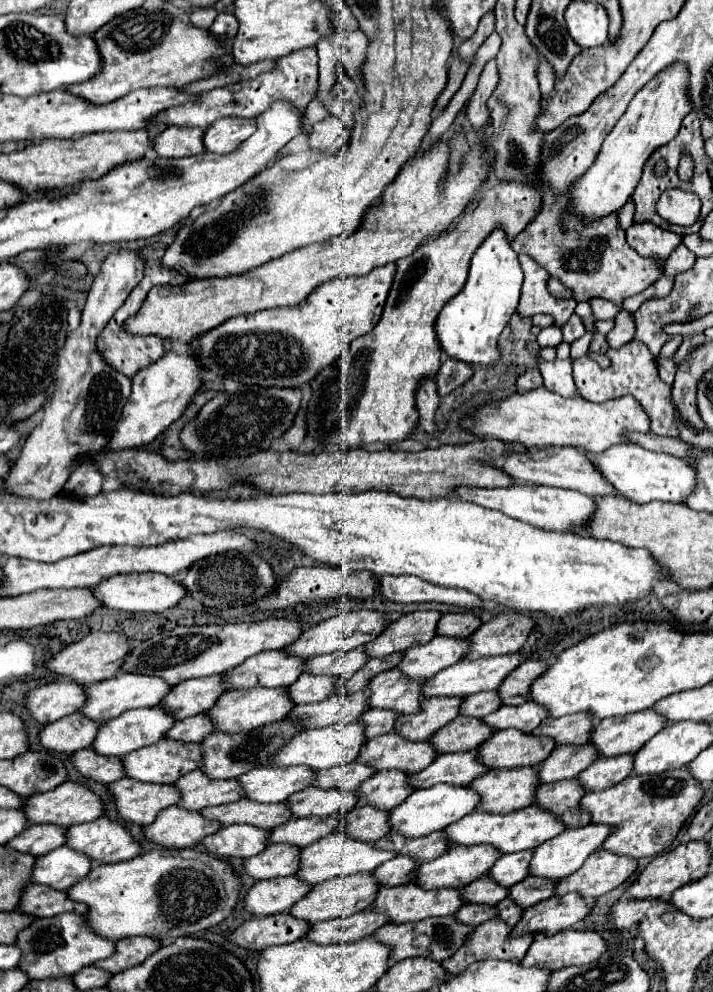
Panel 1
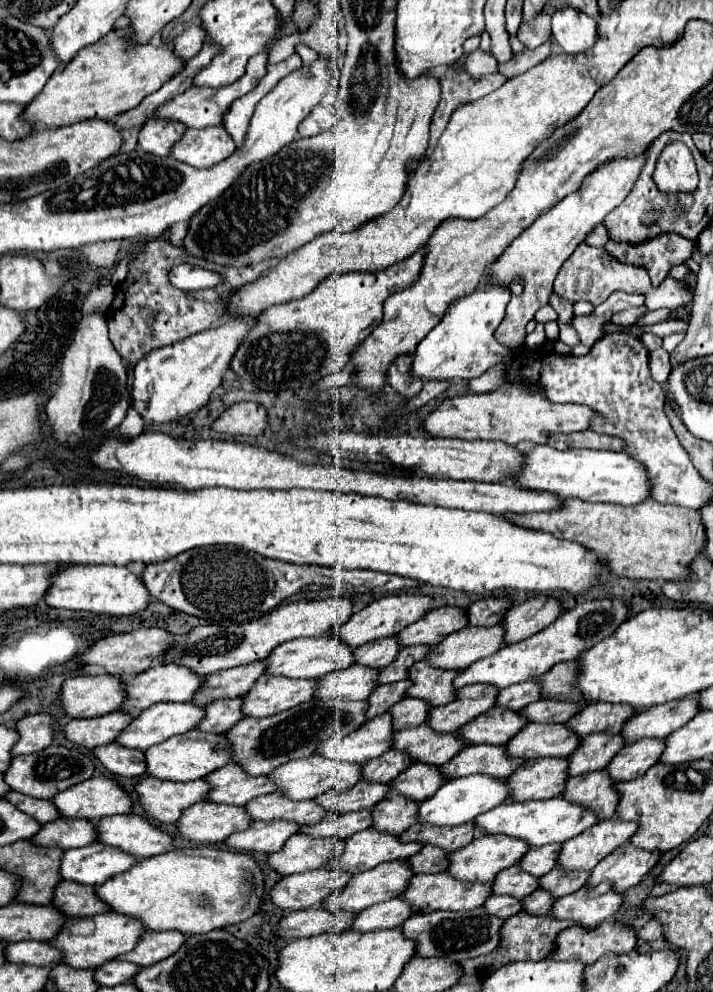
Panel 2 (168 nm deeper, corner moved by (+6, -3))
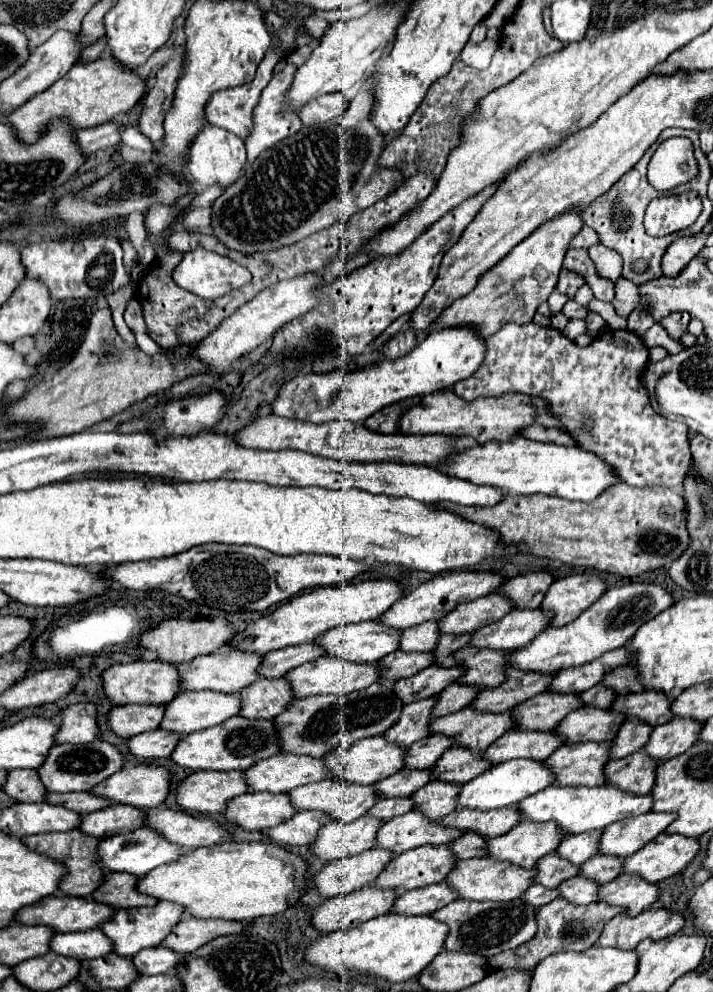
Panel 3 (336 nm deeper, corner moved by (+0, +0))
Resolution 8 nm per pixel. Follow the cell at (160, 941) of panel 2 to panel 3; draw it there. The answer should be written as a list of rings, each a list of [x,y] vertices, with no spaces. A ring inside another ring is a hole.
[[[184,918],[176,928],[172,928],[170,936],[162,940],[162,948],[186,954],[200,946],[204,946],[208,940],[214,940],[218,936],[236,934],[242,932],[244,924],[240,922],[226,922],[226,920],[198,920],[198,918]]]

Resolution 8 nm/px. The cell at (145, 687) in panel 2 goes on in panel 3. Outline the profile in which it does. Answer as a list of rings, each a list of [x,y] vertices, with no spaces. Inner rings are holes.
[[[216,650],[208,656],[196,656],[196,660],[182,662],[176,666],[178,670],[178,684],[180,692],[196,692],[196,690],[212,690],[212,692],[240,692],[248,684],[252,684],[258,678],[258,666],[262,656],[258,654],[246,654],[238,650]]]

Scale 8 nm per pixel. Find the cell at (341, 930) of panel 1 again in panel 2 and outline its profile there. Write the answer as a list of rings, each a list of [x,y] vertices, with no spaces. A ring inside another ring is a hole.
[[[396,897],[374,907],[368,907],[354,919],[354,929],[374,931],[374,929],[390,929],[402,925],[412,915],[410,903]]]

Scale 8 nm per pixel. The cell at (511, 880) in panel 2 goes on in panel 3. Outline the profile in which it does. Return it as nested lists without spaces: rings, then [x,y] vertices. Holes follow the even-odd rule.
[[[550,852],[548,856],[540,858],[536,862],[536,884],[542,884],[544,888],[556,888],[562,880],[574,878],[578,874],[578,866],[562,860],[556,856],[556,852]]]

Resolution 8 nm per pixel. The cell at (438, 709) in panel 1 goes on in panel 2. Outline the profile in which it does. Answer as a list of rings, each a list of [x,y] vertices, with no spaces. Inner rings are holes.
[[[486,683],[462,687],[458,691],[456,701],[442,707],[434,707],[430,711],[428,725],[436,731],[456,731],[462,725],[476,719],[478,715],[482,715],[484,711],[492,709],[498,693],[500,693],[498,687],[486,685]]]

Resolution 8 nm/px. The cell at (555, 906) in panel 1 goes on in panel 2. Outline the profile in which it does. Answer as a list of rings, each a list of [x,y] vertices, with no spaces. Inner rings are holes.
[[[600,883],[596,887],[582,887],[574,895],[560,897],[552,913],[556,919],[574,919],[586,929],[598,927],[612,917],[624,903],[624,895],[614,891],[612,883]]]

